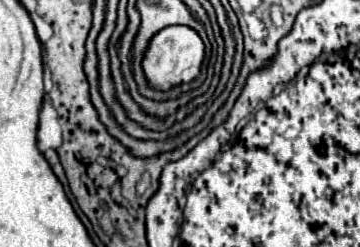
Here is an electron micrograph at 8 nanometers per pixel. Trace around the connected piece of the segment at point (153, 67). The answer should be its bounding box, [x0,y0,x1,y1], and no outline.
[143,25,205,89]

